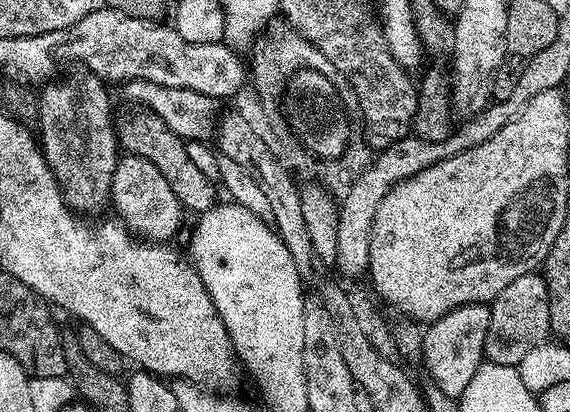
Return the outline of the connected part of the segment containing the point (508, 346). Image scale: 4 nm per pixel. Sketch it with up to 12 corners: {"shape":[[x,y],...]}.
{"shape":[[538,271],[489,307],[483,355],[517,365],[552,335]]}

